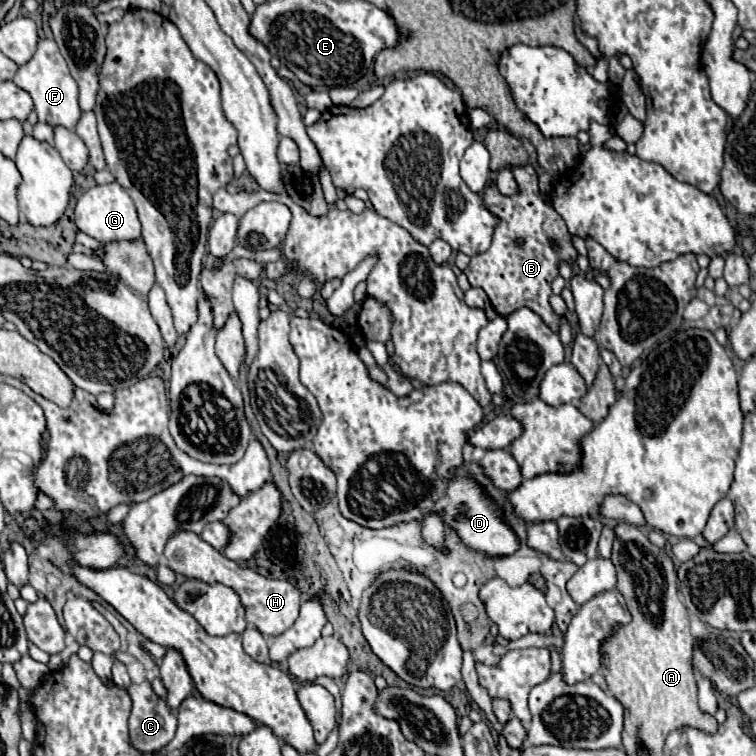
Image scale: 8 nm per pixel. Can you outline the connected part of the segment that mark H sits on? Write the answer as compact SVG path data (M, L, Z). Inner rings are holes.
M176 533L176 537L172 537L172 541L168 541L168 545L164 549L164 557L166 557L166 565L174 573L180 573L188 579L200 579L208 585L222 583L222 585L234 589L246 611L246 623L256 627L264 637L282 635L288 627L292 627L292 623L298 617L300 591L292 583L288 583L284 579L264 577L256 569L250 569L246 565L240 565L238 561L228 559L220 551L212 549L212 545L208 545L196 533Z

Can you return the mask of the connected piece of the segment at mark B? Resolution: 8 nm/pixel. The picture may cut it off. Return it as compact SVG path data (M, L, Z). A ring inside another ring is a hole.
M524 165L524 171L520 167L512 167L512 175L516 175L518 193L516 195L502 195L498 191L496 183L490 183L488 189L484 189L484 205L492 209L500 217L500 225L496 227L494 241L486 253L480 253L472 257L470 265L466 267L466 277L472 287L482 287L486 295L492 301L492 307L498 311L498 315L506 317L520 307L532 309L554 333L560 331L560 315L554 313L550 307L550 295L552 295L552 279L558 277L558 263L574 263L578 259L578 253L572 245L572 235L568 233L562 217L554 211L550 201L546 201L538 189L538 175L532 165ZM524 237L524 245L518 247L516 239ZM550 239L558 239L560 249L552 249Z

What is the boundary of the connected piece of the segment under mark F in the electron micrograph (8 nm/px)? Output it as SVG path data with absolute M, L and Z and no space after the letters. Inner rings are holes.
M40 39L32 61L28 61L28 65L22 65L18 69L14 83L32 97L40 123L48 123L52 127L60 125L70 131L76 129L76 125L82 117L82 111L78 107L78 85L72 79L72 75L68 73L68 65L66 65L56 41Z

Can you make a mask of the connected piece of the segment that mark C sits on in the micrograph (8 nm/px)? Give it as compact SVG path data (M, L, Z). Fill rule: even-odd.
M150 683L130 685L128 693L132 697L130 713L130 739L138 751L160 751L164 749L176 733L176 715L168 709L166 701L156 697Z

